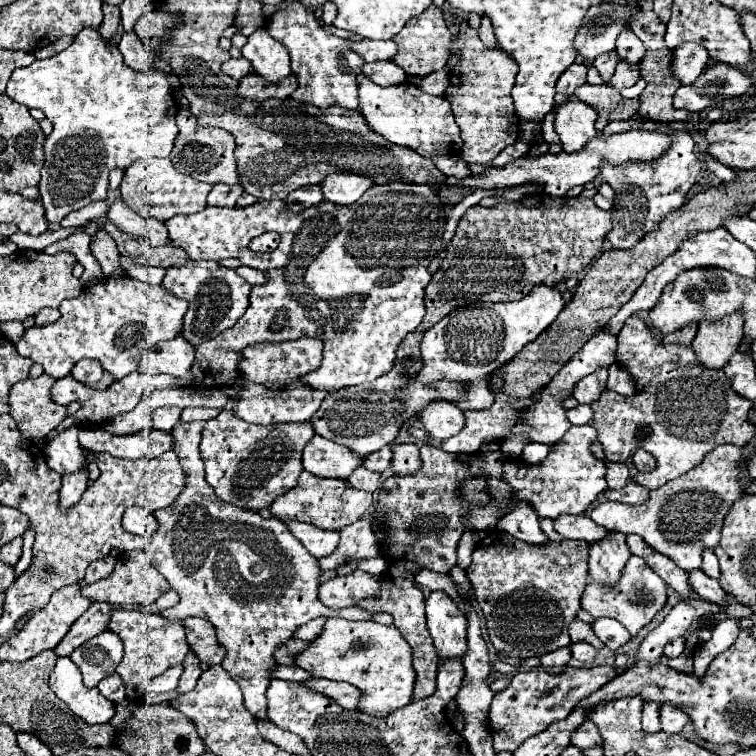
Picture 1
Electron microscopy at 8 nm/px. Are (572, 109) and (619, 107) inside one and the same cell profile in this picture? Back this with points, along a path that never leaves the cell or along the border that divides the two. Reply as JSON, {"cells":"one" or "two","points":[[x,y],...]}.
{"cells":"two","points":[[574,97],[596,109],[597,121],[595,122],[595,128],[597,128],[598,133]]}

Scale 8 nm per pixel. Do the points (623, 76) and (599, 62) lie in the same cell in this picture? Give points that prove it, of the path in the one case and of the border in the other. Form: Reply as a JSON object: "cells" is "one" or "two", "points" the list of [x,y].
{"cells":"two","points":[[608,82],[612,78],[616,65],[619,63],[619,60]]}

